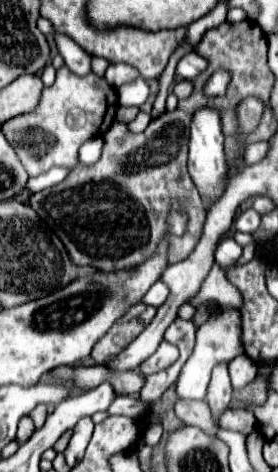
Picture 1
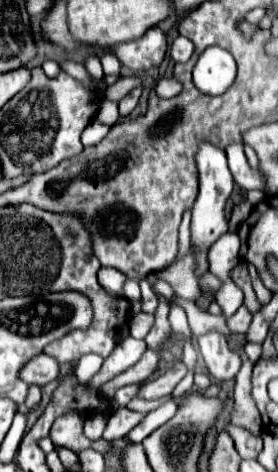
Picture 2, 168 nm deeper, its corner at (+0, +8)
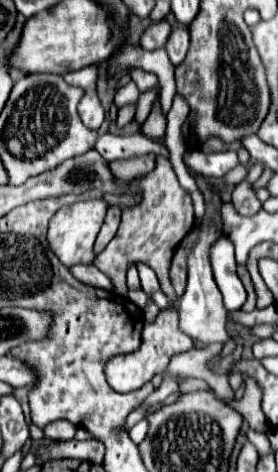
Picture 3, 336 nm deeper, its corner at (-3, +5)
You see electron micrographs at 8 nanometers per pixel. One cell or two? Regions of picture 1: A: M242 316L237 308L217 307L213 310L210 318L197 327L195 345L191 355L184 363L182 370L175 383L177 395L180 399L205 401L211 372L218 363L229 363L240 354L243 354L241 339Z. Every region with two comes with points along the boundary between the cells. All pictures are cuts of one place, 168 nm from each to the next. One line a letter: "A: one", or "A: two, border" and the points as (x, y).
A: one

